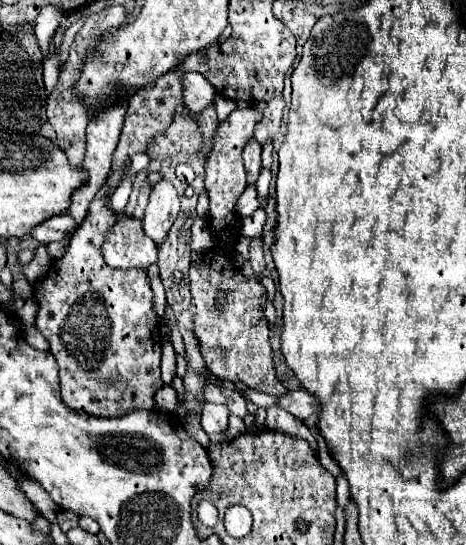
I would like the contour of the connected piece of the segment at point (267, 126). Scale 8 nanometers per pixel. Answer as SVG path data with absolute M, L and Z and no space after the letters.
M275 98L269 102L267 110L263 112L263 120L261 124L255 128L255 140L263 146L265 142L275 142L277 132L281 130L281 120L283 120L283 108L285 102L283 98Z

